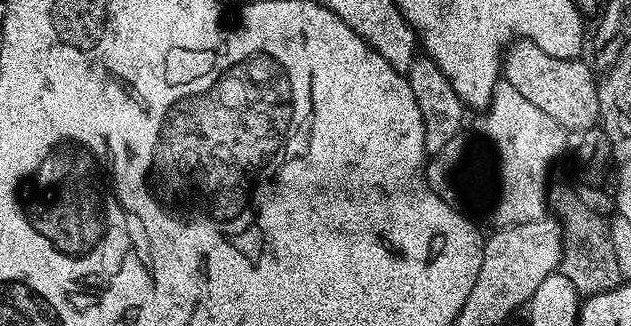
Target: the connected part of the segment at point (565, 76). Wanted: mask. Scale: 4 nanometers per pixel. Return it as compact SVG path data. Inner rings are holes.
M516 39L502 56L501 74L505 82L517 89L536 109L548 113L568 133L581 133L598 123L599 95L595 72L581 58L552 57L532 41Z

